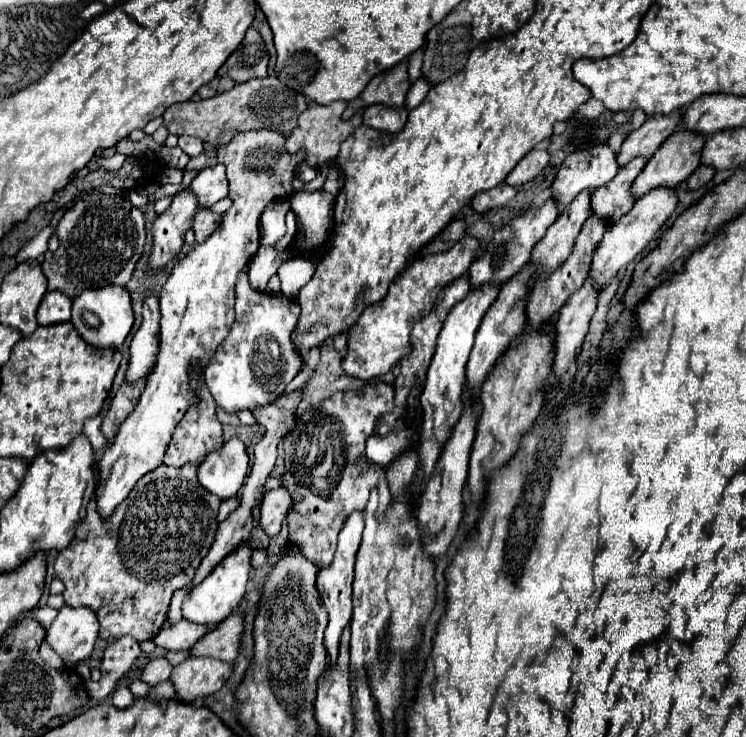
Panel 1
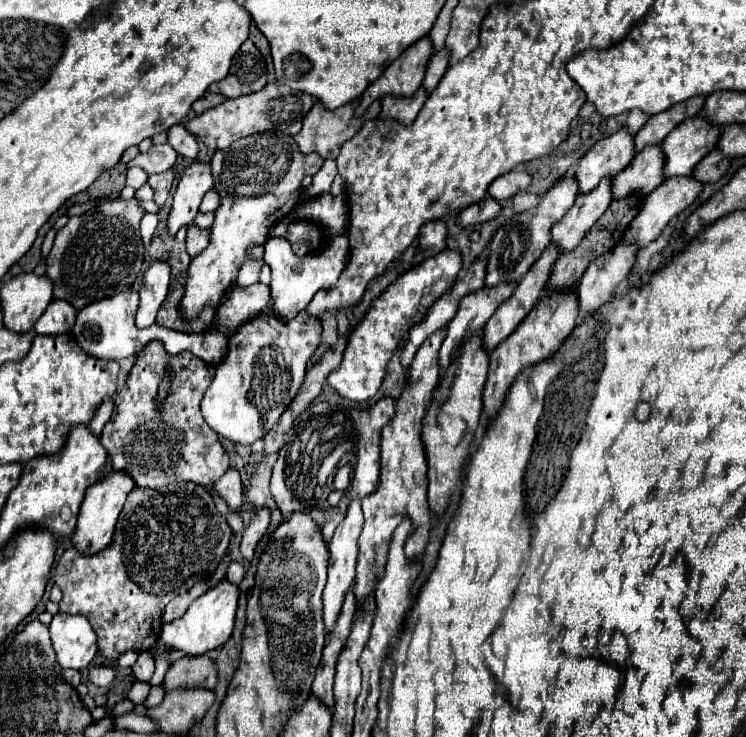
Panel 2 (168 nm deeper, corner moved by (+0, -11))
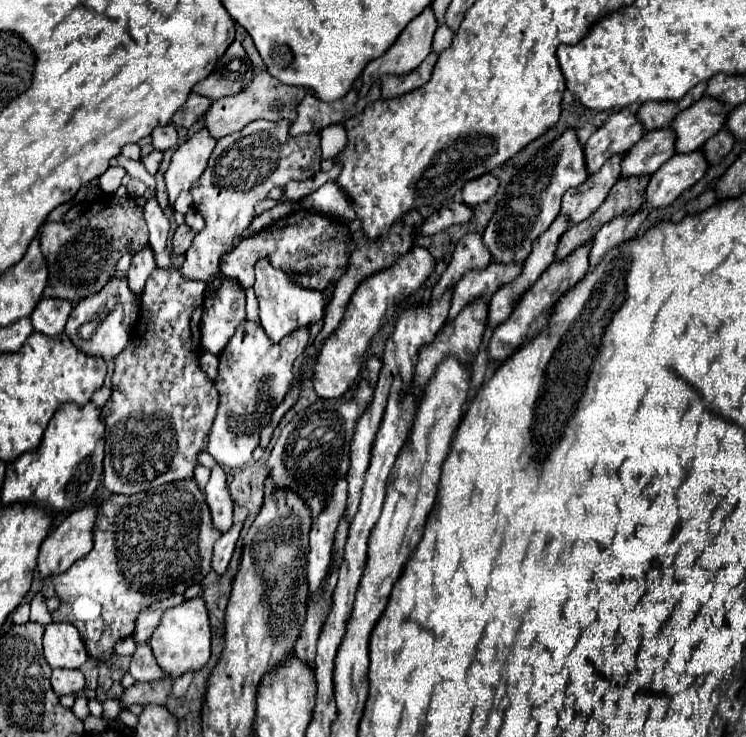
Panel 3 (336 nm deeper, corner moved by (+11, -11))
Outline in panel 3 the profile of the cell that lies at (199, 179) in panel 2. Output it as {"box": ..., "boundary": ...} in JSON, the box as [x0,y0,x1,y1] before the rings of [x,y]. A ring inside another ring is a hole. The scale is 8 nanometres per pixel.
{"box":[164,129,216,205],"boundary":[[[200,129],[174,151],[172,163],[164,173],[170,205],[174,205],[182,191],[190,191],[192,185],[200,179],[214,147],[216,141],[208,135],[206,129]]]}

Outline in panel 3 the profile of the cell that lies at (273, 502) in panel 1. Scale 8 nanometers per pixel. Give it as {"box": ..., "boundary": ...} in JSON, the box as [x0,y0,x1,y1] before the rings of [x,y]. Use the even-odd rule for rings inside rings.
{"box":[212,523,244,575],"boundary":[[[234,523],[232,529],[216,541],[214,557],[212,557],[212,569],[214,569],[216,573],[220,573],[220,575],[226,573],[226,567],[228,567],[228,563],[230,563],[230,559],[232,559],[236,541],[238,541],[240,531],[242,531],[242,525],[244,525],[244,523]]]}

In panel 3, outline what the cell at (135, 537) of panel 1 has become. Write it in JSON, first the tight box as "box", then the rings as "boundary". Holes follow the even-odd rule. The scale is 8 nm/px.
{"box":[50,479,220,661],"boundary":[[[194,479],[166,483],[156,491],[136,495],[112,495],[102,503],[96,521],[94,549],[68,571],[50,577],[60,599],[52,621],[76,625],[88,655],[108,661],[114,645],[132,635],[140,611],[172,593],[186,591],[188,579],[208,575],[212,549],[220,535]],[[202,565],[204,571],[200,571]]]}

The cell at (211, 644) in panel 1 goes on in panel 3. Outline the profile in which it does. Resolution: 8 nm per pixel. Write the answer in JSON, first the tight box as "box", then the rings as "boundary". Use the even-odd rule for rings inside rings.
{"box":[120,675,174,709],"boundary":[[[164,675],[160,681],[154,681],[154,683],[134,683],[132,687],[128,687],[122,693],[120,701],[122,701],[124,709],[128,709],[134,703],[140,703],[140,705],[166,703],[166,699],[172,693],[172,683],[174,683],[174,679],[168,675]]]}

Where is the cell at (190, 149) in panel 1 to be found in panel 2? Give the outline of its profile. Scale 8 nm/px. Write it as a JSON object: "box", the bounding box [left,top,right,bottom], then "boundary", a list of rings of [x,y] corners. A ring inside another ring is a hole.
{"box":[167,125,199,161],"boundary":[[[173,125],[173,127],[169,129],[169,139],[167,139],[167,143],[169,143],[183,159],[187,159],[187,161],[197,159],[197,155],[199,155],[199,147],[197,147],[195,137],[189,135],[183,125]]]}

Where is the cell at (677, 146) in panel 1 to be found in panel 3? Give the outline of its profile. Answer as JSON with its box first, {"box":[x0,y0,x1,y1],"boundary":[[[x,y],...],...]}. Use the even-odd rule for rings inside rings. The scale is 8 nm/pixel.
{"box":[670,99,728,153],"boundary":[[[698,99],[688,109],[680,111],[670,129],[676,133],[676,153],[692,153],[714,137],[726,123],[728,109],[712,99]]]}

